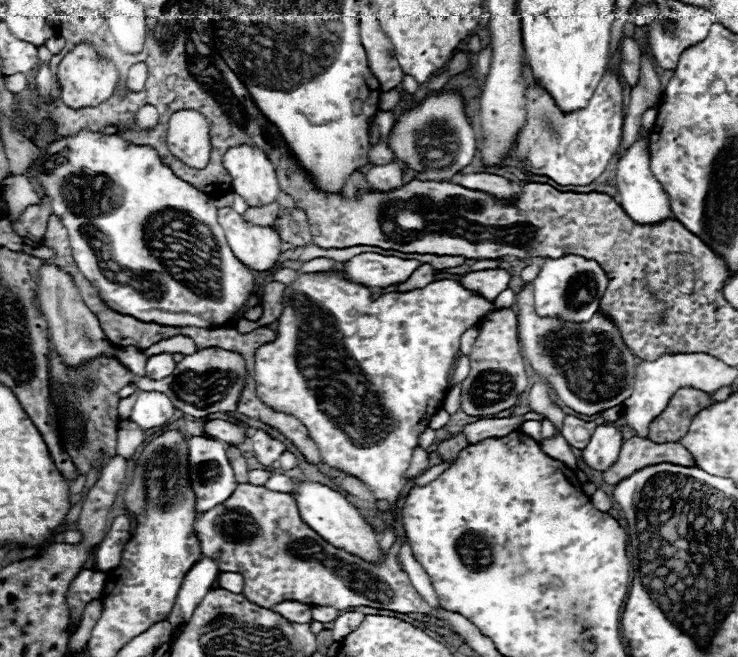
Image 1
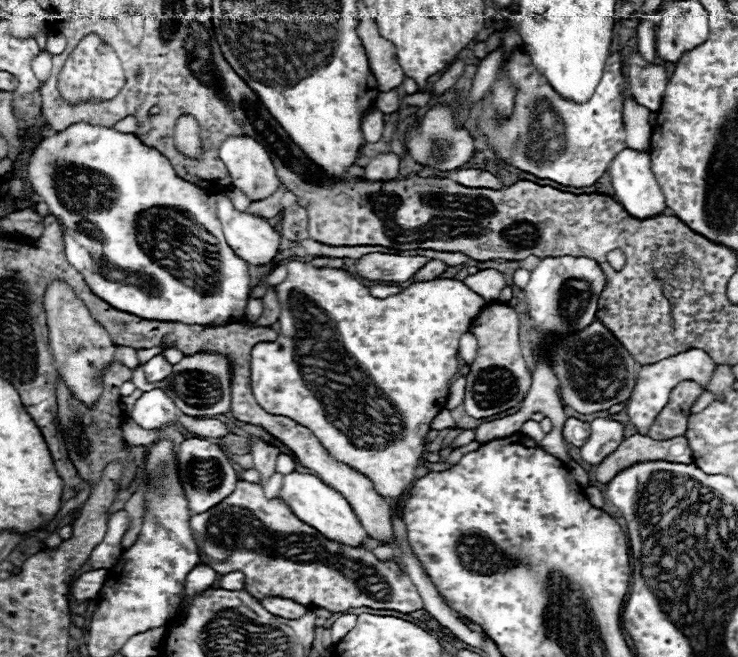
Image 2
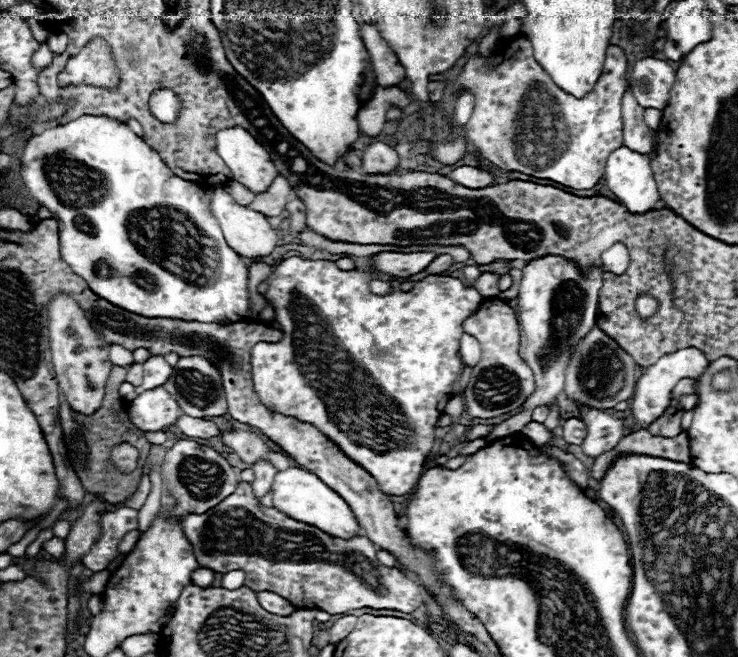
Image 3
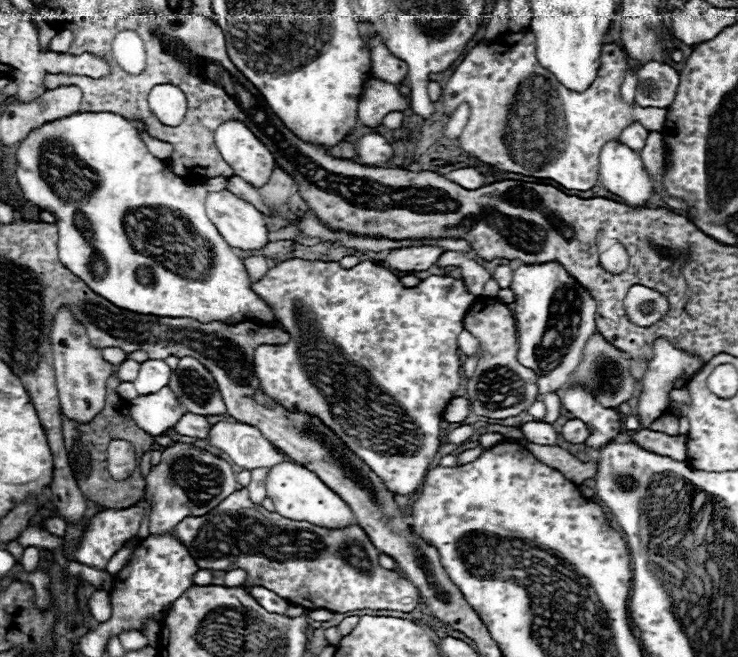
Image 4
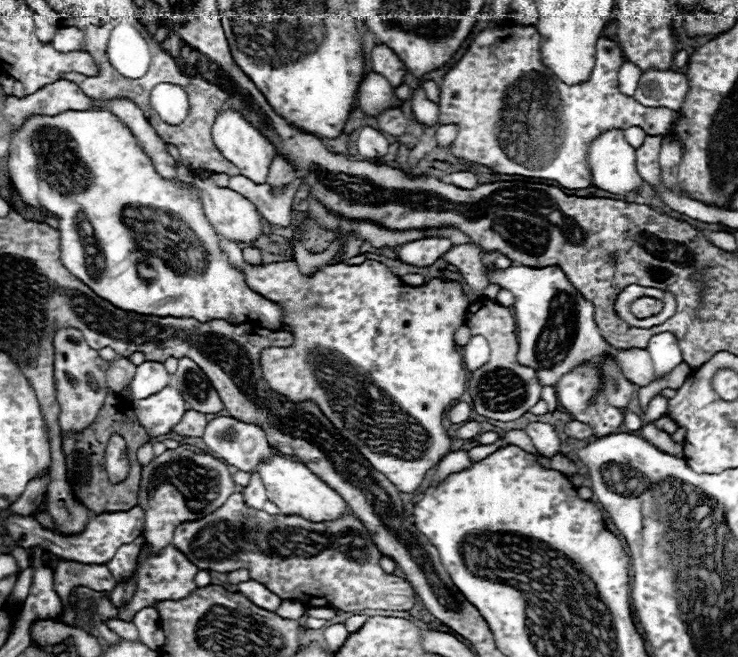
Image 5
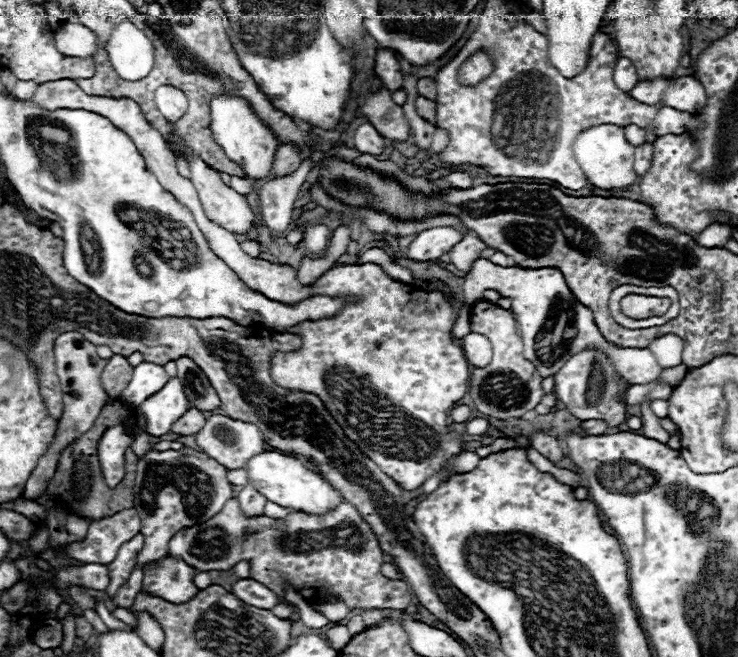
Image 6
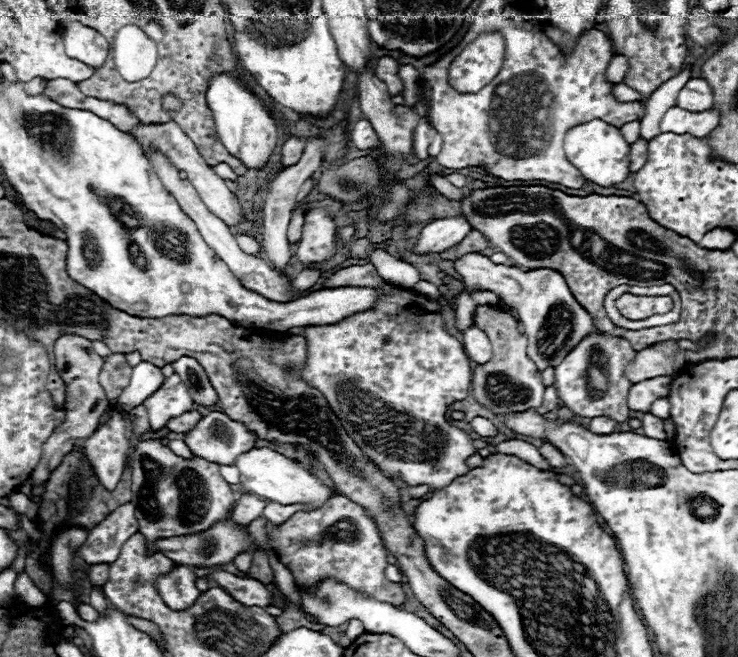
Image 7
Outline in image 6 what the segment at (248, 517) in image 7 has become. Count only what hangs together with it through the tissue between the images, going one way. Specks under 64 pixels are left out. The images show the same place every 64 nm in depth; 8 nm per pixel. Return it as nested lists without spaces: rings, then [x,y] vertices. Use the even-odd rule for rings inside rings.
[[[246,484],[244,490],[238,494],[238,502],[246,516],[260,516],[268,500],[252,484]]]

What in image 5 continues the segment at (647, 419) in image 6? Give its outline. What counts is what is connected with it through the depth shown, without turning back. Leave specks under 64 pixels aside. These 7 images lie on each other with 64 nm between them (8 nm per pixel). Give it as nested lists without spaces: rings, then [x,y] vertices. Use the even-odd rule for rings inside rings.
[[[652,422],[650,424],[644,424],[642,428],[642,438],[646,438],[648,442],[652,442],[654,446],[658,446],[660,450],[668,452],[668,454],[674,454],[674,456],[682,456],[682,444],[674,444],[670,434],[662,432],[660,428],[656,428]]]

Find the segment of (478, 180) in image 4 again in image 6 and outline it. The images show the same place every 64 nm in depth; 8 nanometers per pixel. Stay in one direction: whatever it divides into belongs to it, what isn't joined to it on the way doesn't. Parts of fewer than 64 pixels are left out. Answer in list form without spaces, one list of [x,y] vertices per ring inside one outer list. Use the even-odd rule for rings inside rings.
[[[452,172],[444,178],[452,188],[470,188],[472,186],[472,178],[466,172]]]

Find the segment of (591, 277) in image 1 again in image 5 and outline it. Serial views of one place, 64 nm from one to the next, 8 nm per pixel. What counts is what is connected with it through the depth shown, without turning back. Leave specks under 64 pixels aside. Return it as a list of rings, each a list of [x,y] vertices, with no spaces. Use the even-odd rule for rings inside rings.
[[[484,266],[484,272],[488,276],[490,284],[500,286],[502,290],[508,290],[514,294],[514,316],[516,316],[516,324],[518,324],[518,342],[520,342],[520,352],[518,352],[518,362],[524,366],[532,366],[540,378],[540,384],[550,384],[554,386],[560,376],[564,372],[568,372],[574,364],[592,358],[592,356],[610,356],[620,368],[622,374],[638,386],[646,386],[654,380],[654,364],[652,358],[648,354],[648,350],[640,350],[640,348],[630,348],[630,350],[620,350],[610,346],[602,336],[600,330],[594,322],[594,306],[584,300],[580,296],[580,292],[570,284],[570,280],[566,278],[566,274],[558,268],[558,266],[546,266],[546,268],[530,268],[530,266],[510,266],[506,270],[498,270],[498,268],[490,268]]]

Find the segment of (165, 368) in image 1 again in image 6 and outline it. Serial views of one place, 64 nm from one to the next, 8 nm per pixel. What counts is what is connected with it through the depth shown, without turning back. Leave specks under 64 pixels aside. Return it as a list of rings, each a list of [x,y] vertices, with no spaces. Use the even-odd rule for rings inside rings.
[[[142,362],[134,368],[134,376],[132,376],[130,384],[122,390],[120,400],[124,404],[130,404],[132,408],[138,408],[138,404],[142,404],[142,400],[156,394],[166,382],[168,382],[168,374],[164,372],[164,366],[158,366],[152,362]]]

